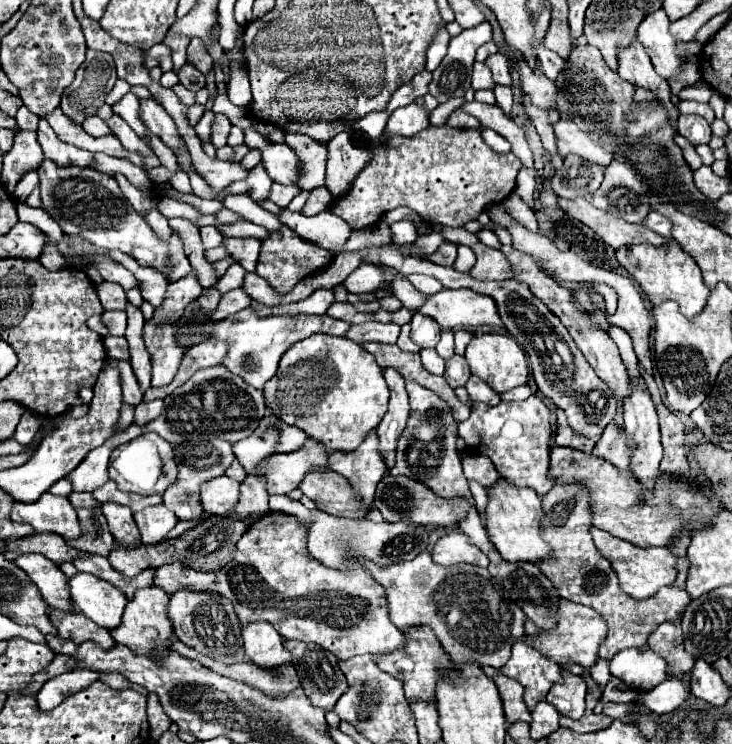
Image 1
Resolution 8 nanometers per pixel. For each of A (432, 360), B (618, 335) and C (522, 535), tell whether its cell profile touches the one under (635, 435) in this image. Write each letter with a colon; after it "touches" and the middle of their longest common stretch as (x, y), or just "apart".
A: apart
B: touches (634, 378)
C: apart

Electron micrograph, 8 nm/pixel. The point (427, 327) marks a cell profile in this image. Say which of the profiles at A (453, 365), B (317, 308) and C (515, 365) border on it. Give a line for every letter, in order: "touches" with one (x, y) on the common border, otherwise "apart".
A: apart
B: apart
C: apart

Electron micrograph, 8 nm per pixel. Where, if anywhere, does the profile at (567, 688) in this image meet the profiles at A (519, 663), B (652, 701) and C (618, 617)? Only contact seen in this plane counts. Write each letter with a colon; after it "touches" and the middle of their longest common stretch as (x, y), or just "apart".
A: touches (554, 682)
B: apart
C: apart

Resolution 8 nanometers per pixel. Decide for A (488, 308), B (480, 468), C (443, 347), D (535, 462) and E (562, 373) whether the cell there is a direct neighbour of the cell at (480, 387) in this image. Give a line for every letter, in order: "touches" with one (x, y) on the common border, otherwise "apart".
A: apart
B: apart
C: apart
D: touches (486, 403)
E: apart

